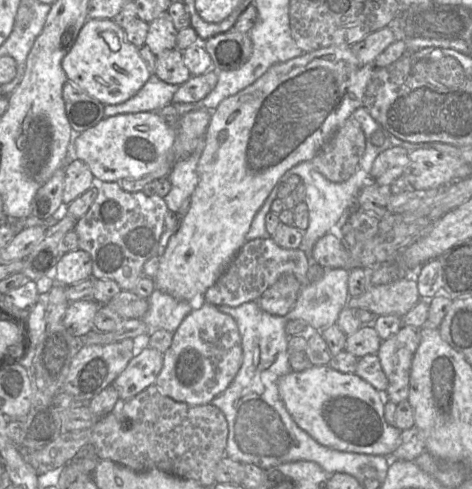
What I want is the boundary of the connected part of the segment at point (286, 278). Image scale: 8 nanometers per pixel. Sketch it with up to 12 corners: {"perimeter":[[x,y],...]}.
{"perimeter":[[283,274],[256,300],[269,314],[284,316],[301,283]]}

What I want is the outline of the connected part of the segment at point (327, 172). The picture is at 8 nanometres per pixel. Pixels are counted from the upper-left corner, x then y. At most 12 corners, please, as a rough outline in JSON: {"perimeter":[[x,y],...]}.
{"perimeter":[[351,116],[311,163],[327,180],[345,182],[365,148]]}

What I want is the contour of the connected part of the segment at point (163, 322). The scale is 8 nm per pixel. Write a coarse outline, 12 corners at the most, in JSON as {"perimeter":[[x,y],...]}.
{"perimeter":[[155,289],[142,320],[150,331],[174,333],[197,301]]}

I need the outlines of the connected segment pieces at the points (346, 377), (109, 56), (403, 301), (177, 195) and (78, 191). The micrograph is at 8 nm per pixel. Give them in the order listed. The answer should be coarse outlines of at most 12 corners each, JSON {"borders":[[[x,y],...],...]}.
{"borders":[[[327,366],[278,391],[294,422],[342,452],[391,455],[386,392]],[[88,19],[63,58],[68,81],[105,106],[151,75],[113,19]],[[413,276],[368,286],[349,306],[403,317],[420,299]],[[204,142],[174,164],[164,197],[169,211],[178,213],[196,189],[198,162]],[[81,160],[65,166],[64,207],[94,186],[94,176]]]}

